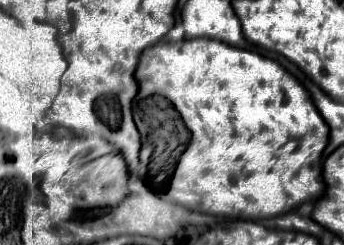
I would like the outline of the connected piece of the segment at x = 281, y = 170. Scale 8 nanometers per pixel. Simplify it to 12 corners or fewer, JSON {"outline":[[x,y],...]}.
{"outline":[[142,52],[142,184],[256,220],[318,200],[328,126],[274,60]]}

